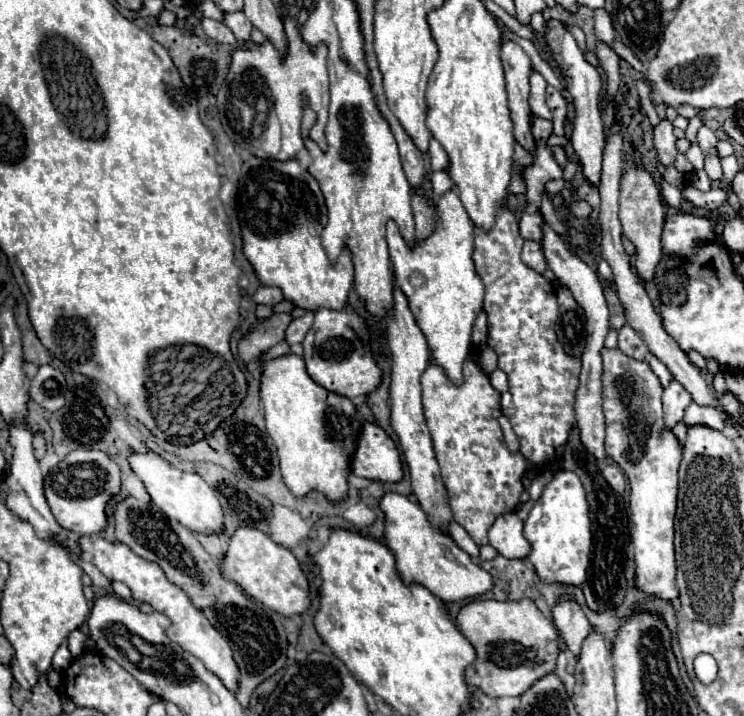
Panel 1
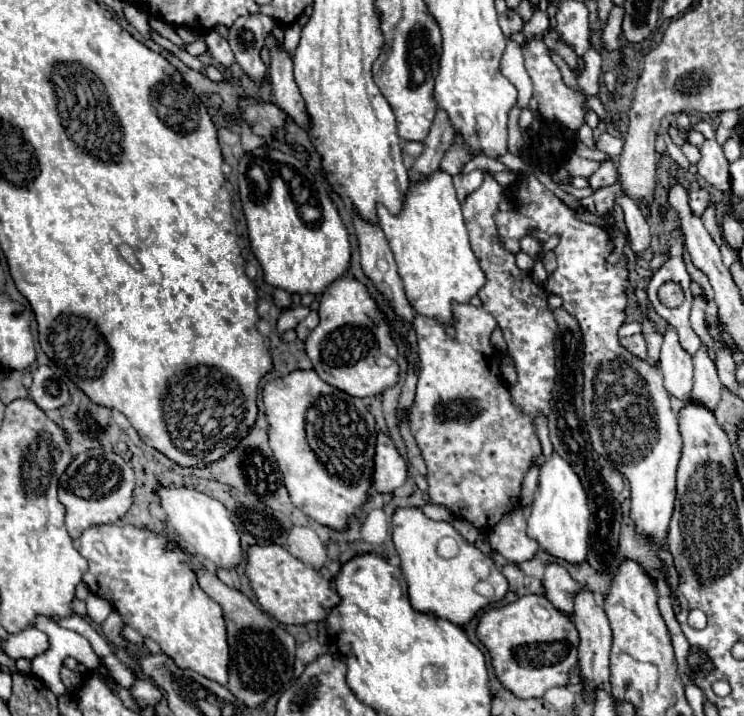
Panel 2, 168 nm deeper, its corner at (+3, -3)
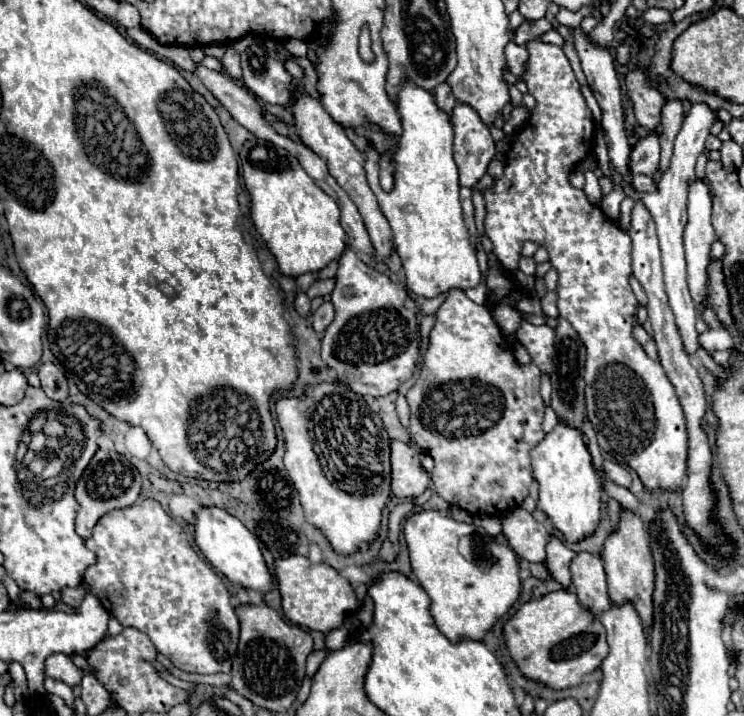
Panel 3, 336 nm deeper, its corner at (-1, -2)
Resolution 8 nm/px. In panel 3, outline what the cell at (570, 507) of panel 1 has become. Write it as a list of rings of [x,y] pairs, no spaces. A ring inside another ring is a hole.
[[[557,422],[557,426],[533,446],[531,468],[535,480],[539,482],[537,508],[551,518],[553,526],[563,532],[569,542],[579,542],[593,534],[599,524],[601,484],[591,466],[591,454],[583,442],[581,430],[565,422]]]

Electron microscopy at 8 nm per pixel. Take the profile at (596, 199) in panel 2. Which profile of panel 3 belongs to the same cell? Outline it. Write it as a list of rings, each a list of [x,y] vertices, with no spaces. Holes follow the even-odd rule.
[[[643,174],[635,176],[633,186],[635,186],[635,190],[639,190],[639,192],[655,192],[655,190],[657,190],[655,180],[653,180],[651,176],[643,176]]]

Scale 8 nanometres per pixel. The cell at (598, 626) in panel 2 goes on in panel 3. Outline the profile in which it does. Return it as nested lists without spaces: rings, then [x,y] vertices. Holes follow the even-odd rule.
[[[577,552],[569,568],[571,568],[575,594],[579,596],[581,604],[593,614],[605,612],[611,600],[607,594],[607,578],[601,556],[591,552]]]

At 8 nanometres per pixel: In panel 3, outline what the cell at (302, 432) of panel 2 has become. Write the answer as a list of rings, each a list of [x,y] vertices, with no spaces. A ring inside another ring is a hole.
[[[327,382],[309,386],[301,398],[277,400],[275,408],[287,444],[283,458],[285,468],[291,476],[293,486],[299,492],[307,522],[325,534],[337,554],[355,554],[361,544],[371,544],[379,536],[381,514],[391,498],[391,440],[387,436],[387,430],[383,428],[381,418],[369,408],[369,404],[359,394],[355,394],[347,386]]]

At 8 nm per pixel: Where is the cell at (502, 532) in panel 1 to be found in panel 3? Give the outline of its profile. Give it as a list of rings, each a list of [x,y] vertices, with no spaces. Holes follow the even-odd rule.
[[[517,508],[503,520],[503,534],[519,558],[545,562],[545,528],[523,508]]]

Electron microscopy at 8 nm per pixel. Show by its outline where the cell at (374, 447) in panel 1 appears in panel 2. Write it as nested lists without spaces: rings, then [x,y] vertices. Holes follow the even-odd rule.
[[[385,433],[377,435],[375,467],[373,467],[373,489],[379,493],[391,493],[407,481],[407,465],[397,453],[395,445]]]

